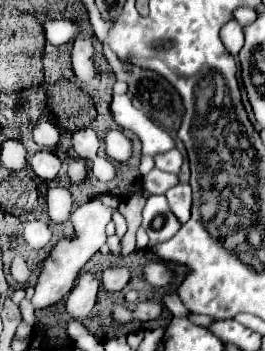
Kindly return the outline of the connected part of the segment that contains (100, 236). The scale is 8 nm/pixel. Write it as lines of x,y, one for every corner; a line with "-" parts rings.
88,202
78,206
72,214
70,214
70,222
74,224
76,234
72,238
62,238
54,244
50,256
42,262
40,268
40,276
36,282
36,292
32,296
32,304
34,308
48,308
52,304
56,304
58,300
62,300
74,286
74,280
80,272
80,268
88,262
88,258
92,258
96,252
100,250
100,246
106,242
106,224
112,218
112,210
102,206
100,202

